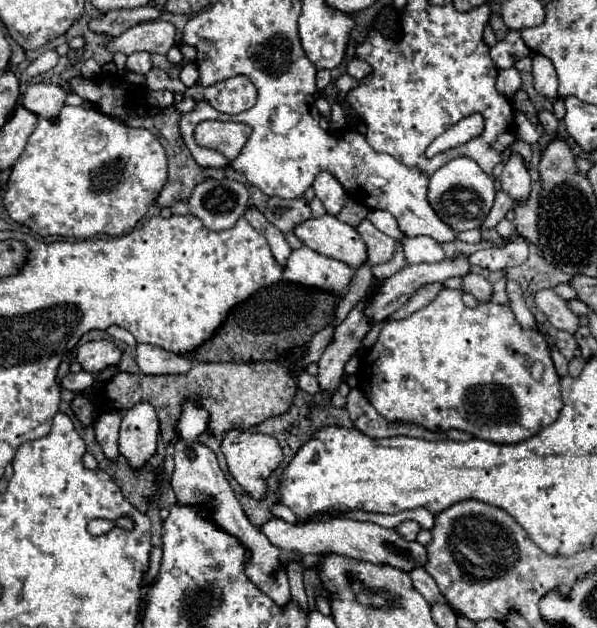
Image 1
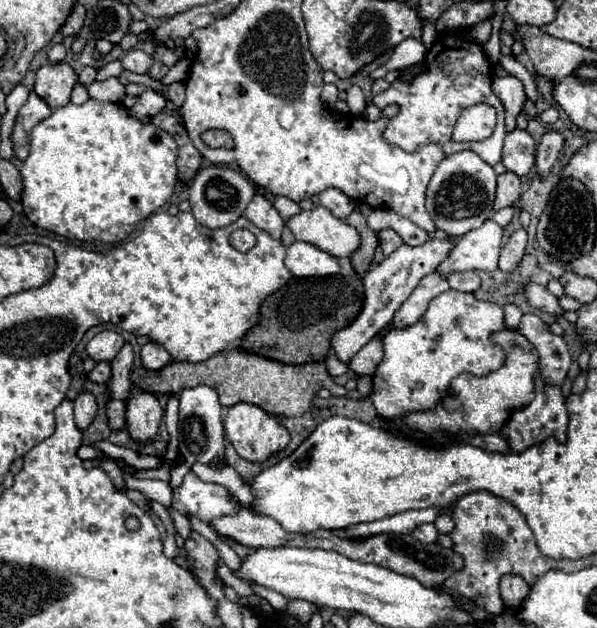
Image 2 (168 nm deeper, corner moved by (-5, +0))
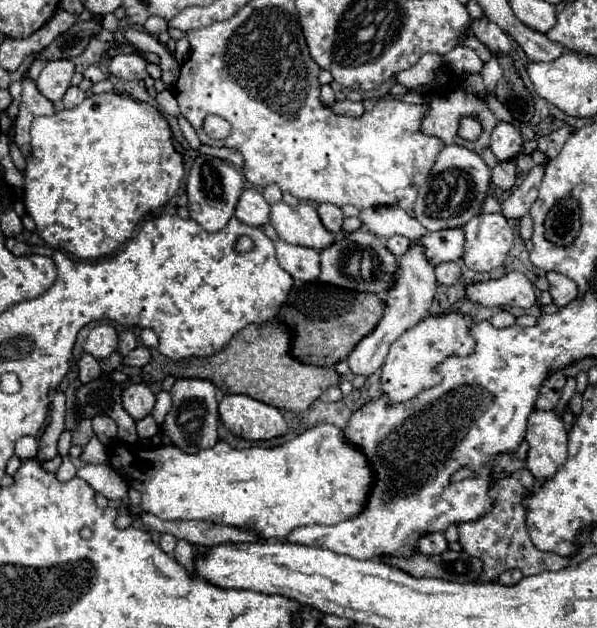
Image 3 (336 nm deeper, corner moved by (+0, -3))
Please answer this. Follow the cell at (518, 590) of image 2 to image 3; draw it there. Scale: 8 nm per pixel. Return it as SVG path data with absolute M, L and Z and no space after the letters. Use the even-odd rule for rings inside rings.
M507 570L497 578L497 582L503 584L503 586L515 586L521 578L523 578L523 574L519 570Z

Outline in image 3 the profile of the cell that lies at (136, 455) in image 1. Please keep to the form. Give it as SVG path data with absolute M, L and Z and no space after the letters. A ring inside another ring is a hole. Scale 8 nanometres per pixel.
M131 384L123 390L123 408L133 420L143 420L151 414L155 406L155 396L147 384Z

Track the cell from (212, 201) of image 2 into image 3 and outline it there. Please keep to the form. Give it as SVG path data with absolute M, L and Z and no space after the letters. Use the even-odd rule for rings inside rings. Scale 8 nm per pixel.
M199 156L187 178L187 198L189 198L189 216L207 232L219 232L235 214L239 196L243 194L245 180L233 166L221 160L207 160Z

